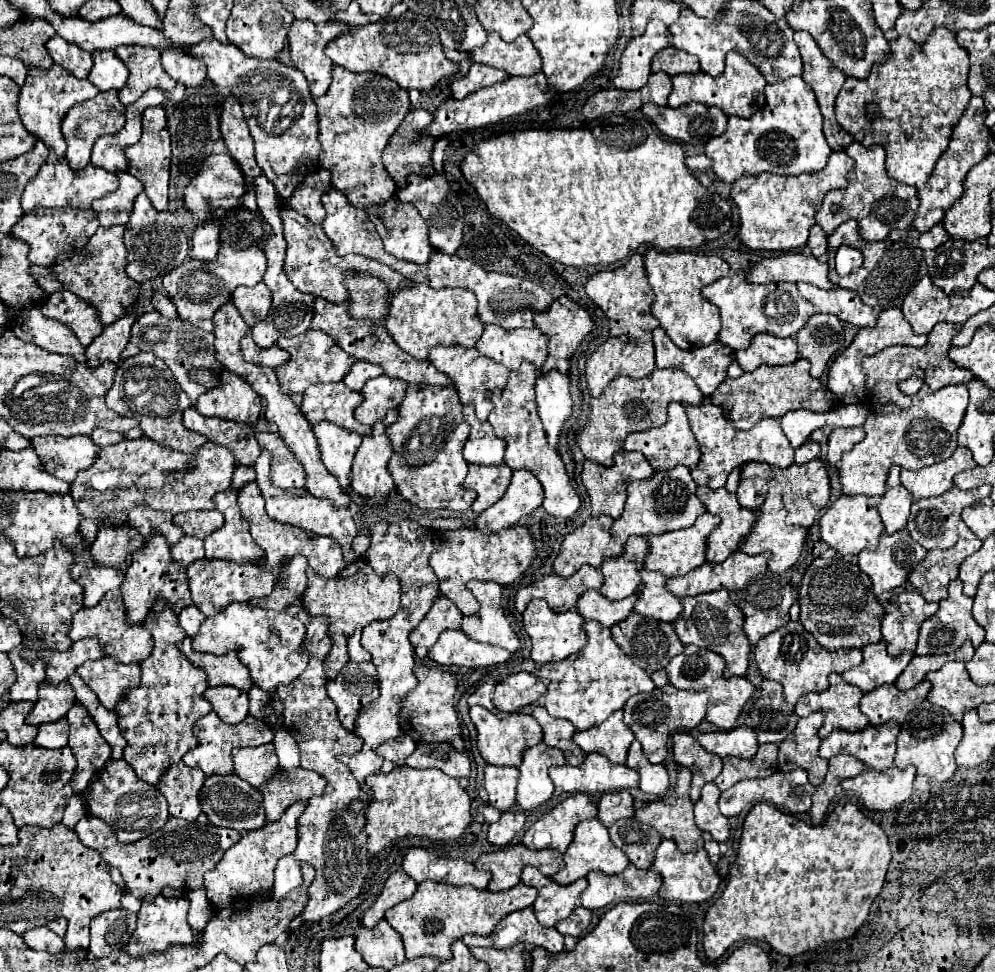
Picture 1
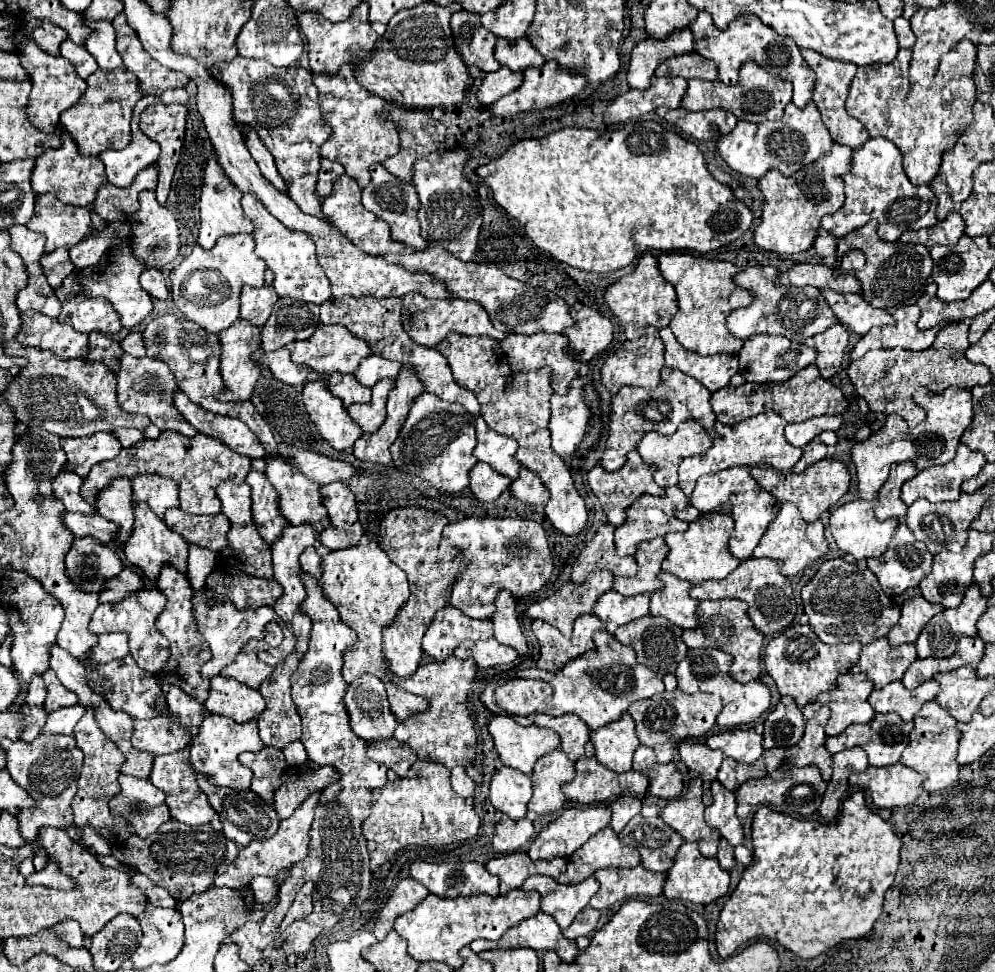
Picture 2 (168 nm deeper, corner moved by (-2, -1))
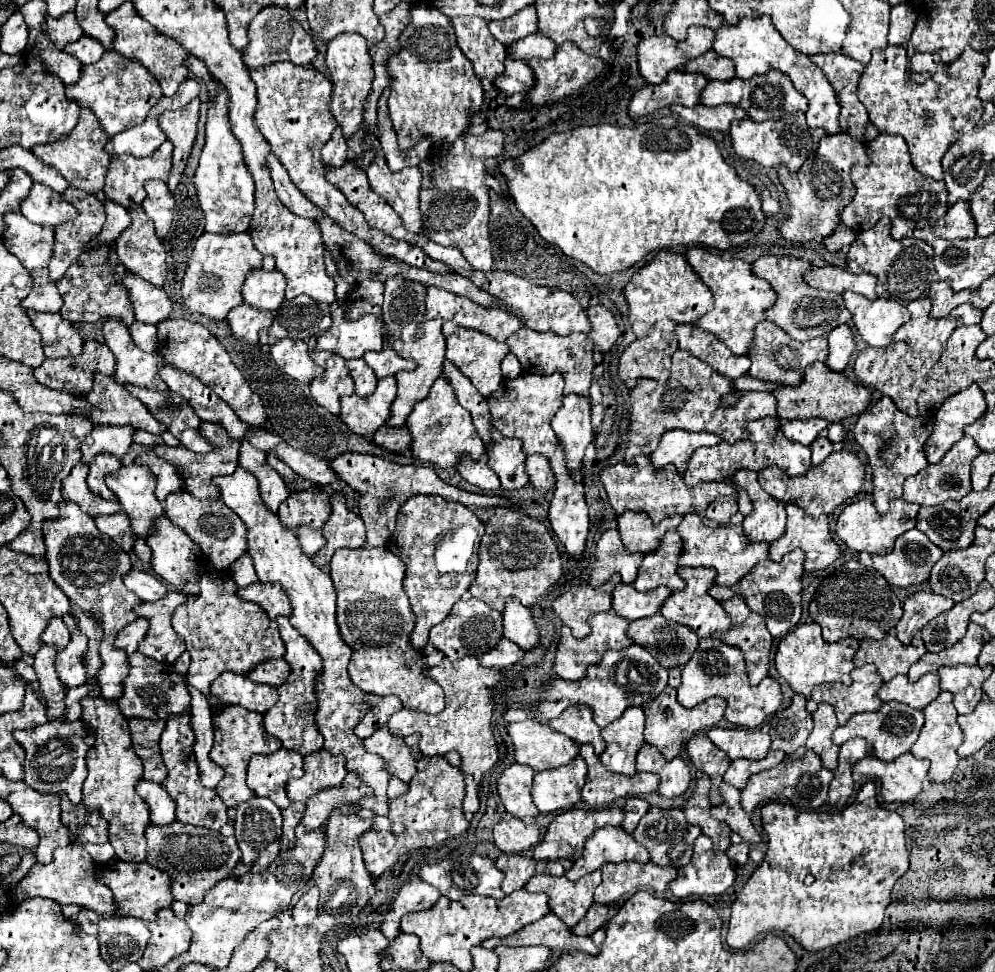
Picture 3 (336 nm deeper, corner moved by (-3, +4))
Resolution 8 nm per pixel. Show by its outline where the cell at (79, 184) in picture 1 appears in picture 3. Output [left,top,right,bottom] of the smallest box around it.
[32,110,112,194]

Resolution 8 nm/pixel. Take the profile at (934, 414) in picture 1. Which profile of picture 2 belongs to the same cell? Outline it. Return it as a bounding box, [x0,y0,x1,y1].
[851,387,973,501]

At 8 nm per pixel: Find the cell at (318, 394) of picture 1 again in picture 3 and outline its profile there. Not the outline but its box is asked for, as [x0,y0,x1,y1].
[346,358,376,396]

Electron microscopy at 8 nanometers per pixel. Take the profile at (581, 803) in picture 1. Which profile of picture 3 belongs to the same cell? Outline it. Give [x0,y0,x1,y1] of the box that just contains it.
[532,808,624,860]

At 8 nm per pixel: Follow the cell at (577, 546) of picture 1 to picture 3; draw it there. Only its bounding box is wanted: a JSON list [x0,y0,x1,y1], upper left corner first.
[588,530,642,588]

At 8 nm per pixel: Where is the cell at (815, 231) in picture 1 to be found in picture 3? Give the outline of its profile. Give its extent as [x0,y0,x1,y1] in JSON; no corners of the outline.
[824,224,856,252]

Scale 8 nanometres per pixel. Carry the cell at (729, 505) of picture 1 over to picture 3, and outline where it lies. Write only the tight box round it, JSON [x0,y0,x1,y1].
[734,470,786,542]

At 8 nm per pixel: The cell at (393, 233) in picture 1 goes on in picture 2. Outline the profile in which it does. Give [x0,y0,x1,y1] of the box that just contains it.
[363,165,427,251]

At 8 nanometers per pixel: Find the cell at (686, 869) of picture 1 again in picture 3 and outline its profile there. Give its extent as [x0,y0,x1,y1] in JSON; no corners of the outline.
[670,836,736,898]

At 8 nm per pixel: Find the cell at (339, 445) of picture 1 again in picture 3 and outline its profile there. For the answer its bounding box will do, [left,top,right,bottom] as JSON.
[308,338,354,414]

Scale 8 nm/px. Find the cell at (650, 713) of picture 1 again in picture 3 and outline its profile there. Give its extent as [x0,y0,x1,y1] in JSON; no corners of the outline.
[642,686,726,760]

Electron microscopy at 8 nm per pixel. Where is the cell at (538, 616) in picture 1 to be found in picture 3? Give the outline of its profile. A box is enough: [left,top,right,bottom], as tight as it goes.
[554,610,632,680]

